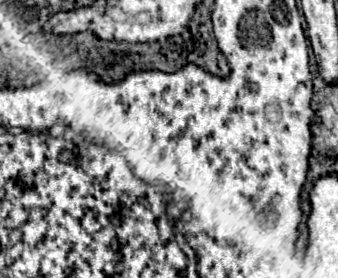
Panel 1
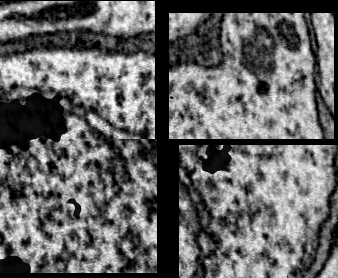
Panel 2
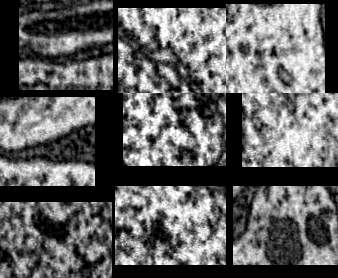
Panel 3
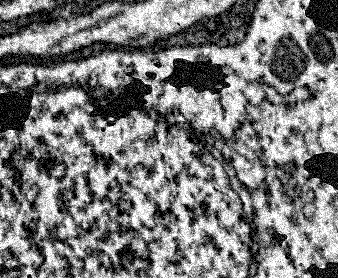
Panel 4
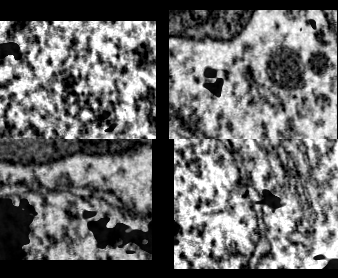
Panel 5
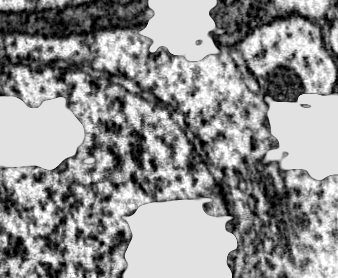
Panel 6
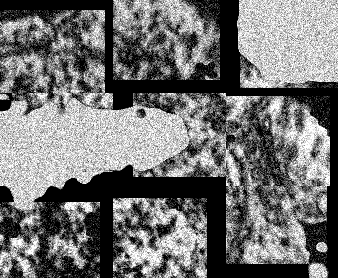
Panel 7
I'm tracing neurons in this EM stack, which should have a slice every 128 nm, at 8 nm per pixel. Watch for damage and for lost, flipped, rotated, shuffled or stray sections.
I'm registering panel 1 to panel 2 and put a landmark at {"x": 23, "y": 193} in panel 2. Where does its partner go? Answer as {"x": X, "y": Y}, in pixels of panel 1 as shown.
{"x": 47, "y": 221}

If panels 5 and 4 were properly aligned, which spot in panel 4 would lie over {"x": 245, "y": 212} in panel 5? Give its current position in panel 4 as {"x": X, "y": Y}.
{"x": 252, "y": 231}

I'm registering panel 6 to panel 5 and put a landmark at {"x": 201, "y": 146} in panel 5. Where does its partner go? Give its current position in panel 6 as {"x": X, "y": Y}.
{"x": 178, "y": 169}

